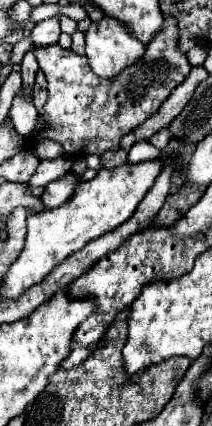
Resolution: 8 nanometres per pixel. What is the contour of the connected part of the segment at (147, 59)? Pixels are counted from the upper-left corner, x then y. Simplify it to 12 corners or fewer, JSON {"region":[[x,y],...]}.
{"region":[[165,18],[111,80],[59,44],[35,48],[49,100],[29,142],[101,156],[191,70]]}

